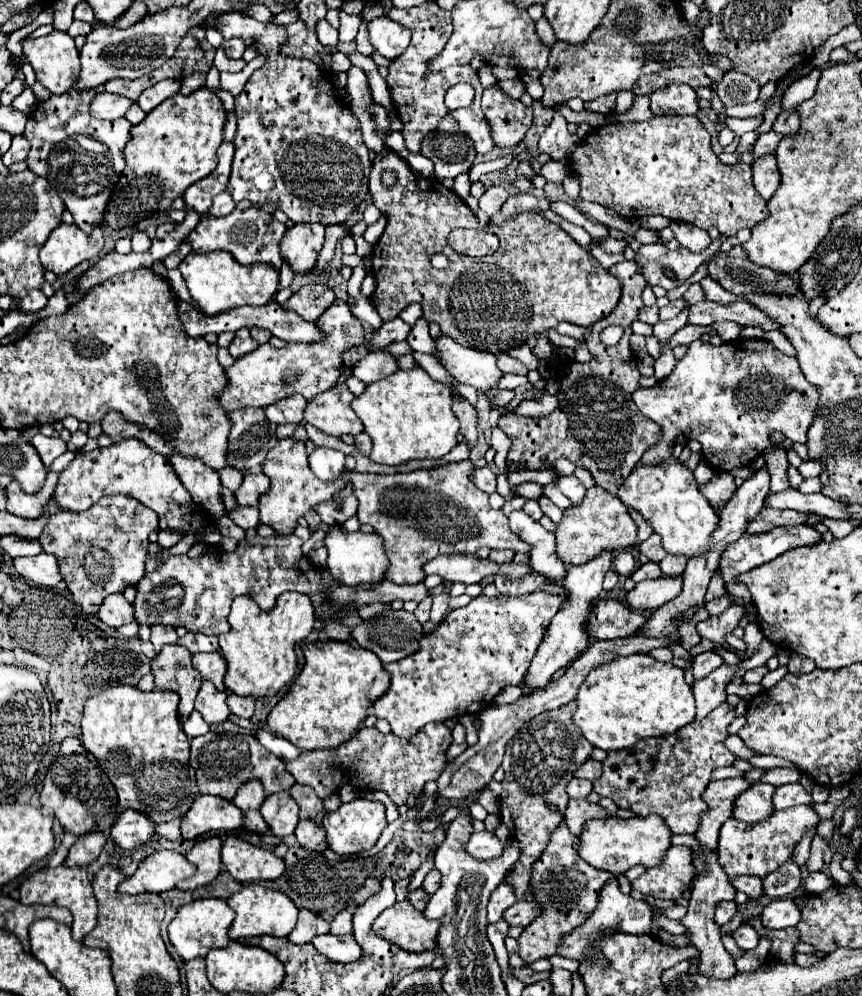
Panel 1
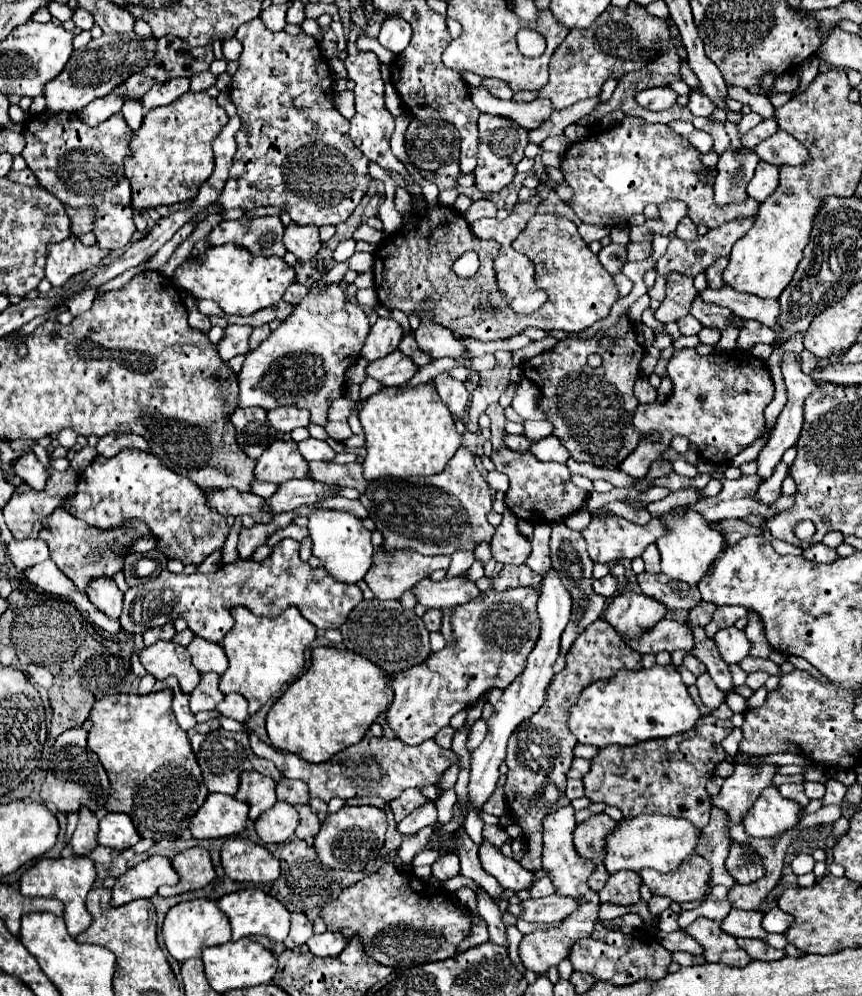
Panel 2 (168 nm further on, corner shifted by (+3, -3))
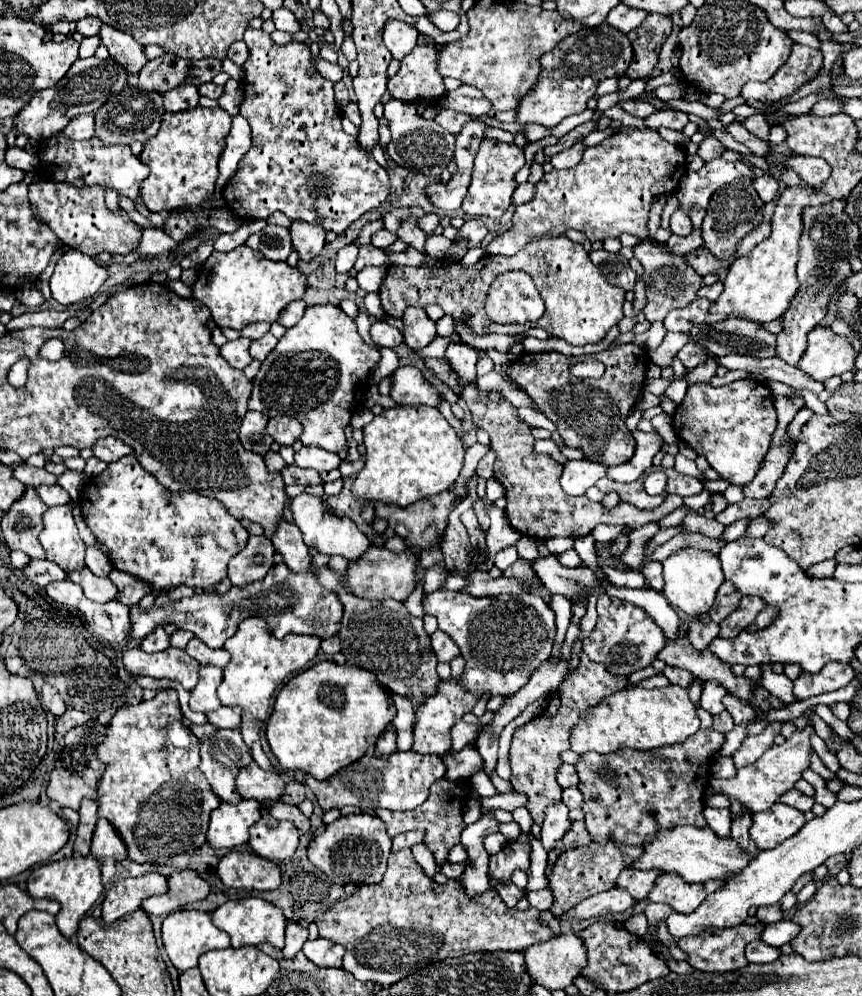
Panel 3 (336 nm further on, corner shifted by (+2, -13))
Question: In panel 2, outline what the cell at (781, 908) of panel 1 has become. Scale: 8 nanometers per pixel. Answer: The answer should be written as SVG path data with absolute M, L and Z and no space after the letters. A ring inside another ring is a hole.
M774 907L770 911L764 913L764 919L762 919L762 927L768 931L768 933L786 933L786 929L792 925L792 915L784 913L782 909Z

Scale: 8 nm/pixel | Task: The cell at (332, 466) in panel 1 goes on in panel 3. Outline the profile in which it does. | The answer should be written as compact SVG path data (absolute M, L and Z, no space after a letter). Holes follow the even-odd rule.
M309 445L309 447L301 447L295 453L295 465L297 467L305 467L305 469L315 469L315 471L331 471L337 469L341 463L339 455L333 451L327 451L323 447L317 445Z

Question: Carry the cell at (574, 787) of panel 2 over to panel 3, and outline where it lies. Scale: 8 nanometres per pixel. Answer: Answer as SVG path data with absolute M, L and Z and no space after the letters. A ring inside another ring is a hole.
M567 787L563 789L563 803L569 807L569 809L575 809L575 807L581 807L583 803L583 795L577 787Z

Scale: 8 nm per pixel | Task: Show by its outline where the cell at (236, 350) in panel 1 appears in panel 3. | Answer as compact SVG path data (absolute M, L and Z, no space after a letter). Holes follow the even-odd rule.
M239 337L235 341L227 341L221 347L221 357L235 369L245 369L251 363L251 355L249 355L249 339Z

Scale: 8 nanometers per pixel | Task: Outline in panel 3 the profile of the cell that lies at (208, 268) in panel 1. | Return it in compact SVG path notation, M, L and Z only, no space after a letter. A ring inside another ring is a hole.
M241 245L227 253L213 251L201 267L201 273L191 289L193 297L211 309L217 327L243 329L245 325L257 321L277 321L279 313L291 301L303 299L307 289L307 277L297 267L291 267L285 261L271 261L259 251Z

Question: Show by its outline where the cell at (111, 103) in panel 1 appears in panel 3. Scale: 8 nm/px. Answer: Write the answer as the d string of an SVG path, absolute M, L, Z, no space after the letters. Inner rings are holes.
M77 115L69 121L69 125L63 129L63 135L69 139L91 139L95 131L95 119L93 115Z

